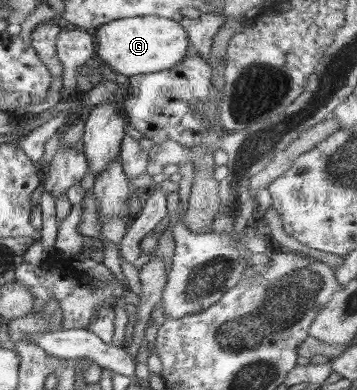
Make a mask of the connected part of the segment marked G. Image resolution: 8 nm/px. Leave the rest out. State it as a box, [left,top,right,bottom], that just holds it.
[95,16,188,77]

